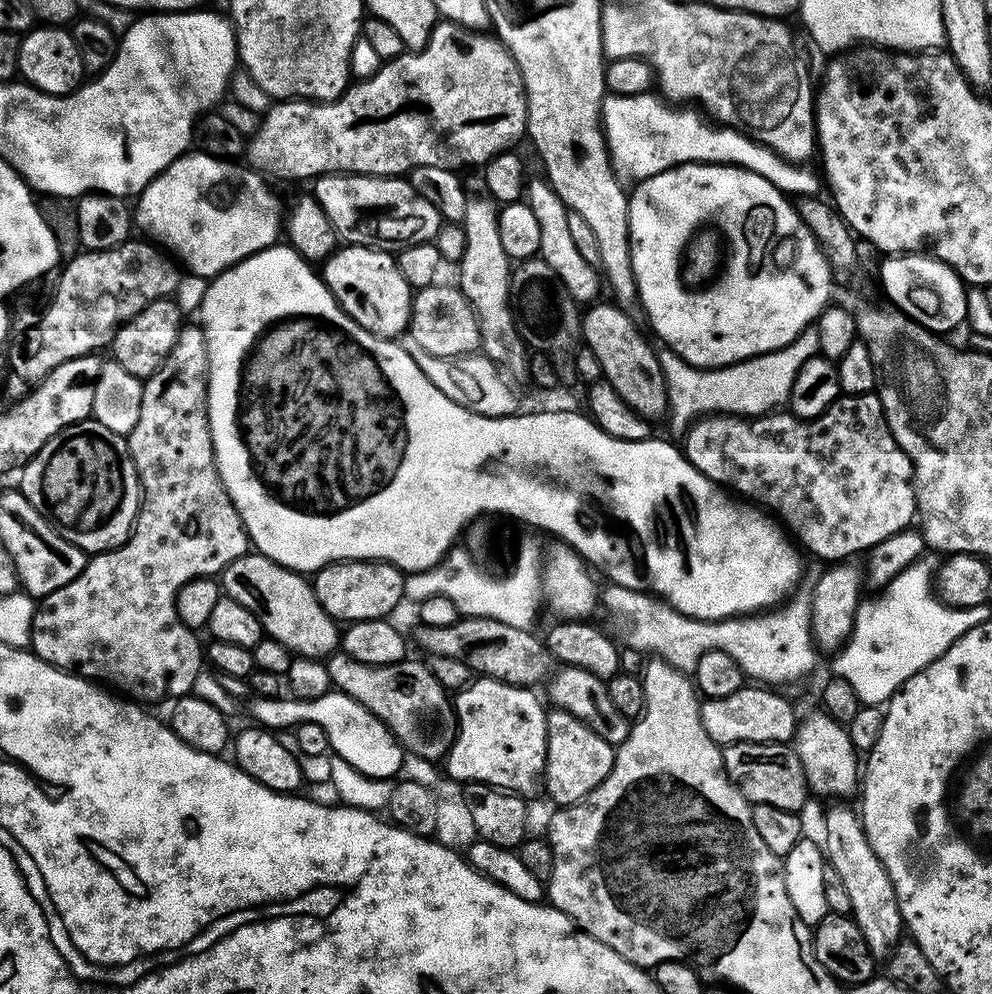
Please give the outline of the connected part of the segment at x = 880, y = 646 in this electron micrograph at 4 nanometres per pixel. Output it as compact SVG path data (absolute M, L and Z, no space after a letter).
M909 565L893 576L882 598L859 603L852 632L832 662L831 673L846 679L865 705L876 706L887 701L908 679L927 668L974 626L963 611L942 604L926 610L924 587L931 585L932 574L920 565Z

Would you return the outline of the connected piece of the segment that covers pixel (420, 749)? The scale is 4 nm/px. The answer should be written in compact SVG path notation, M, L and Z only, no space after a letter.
M413 658L399 664L356 664L356 680L338 684L341 693L356 699L383 721L397 741L416 756L436 760L445 755L450 740L450 725L454 720L450 696L444 693L440 680L424 664Z

